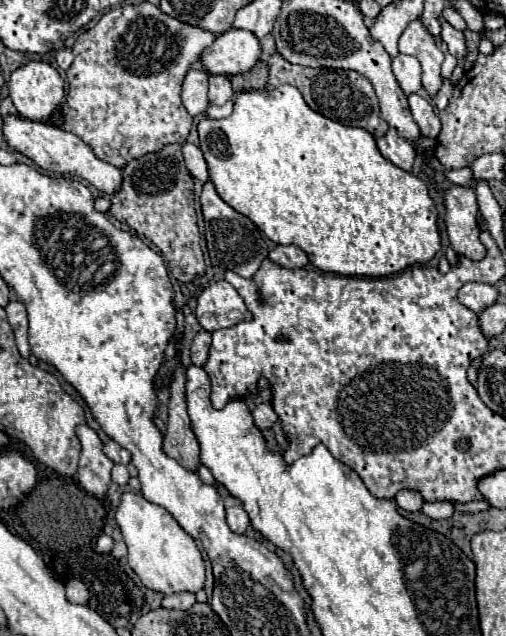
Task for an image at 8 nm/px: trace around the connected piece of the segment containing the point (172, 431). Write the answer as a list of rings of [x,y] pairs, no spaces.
[[[181,362],[177,364],[171,382],[169,422],[163,438],[163,452],[191,472],[197,472],[201,466],[199,444],[193,430],[189,428],[189,416],[185,404],[185,368],[181,366]]]

